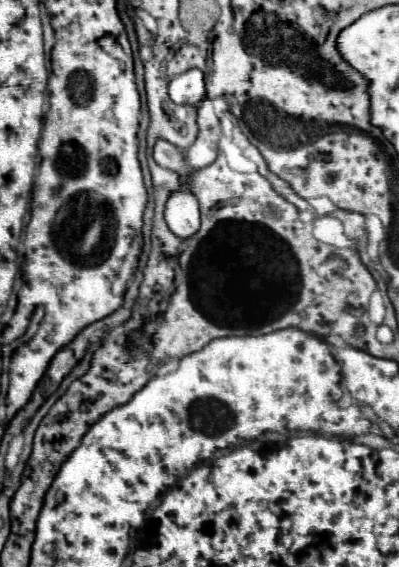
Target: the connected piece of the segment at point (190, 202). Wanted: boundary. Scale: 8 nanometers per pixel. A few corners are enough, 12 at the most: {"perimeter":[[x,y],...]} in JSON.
{"perimeter":[[188,190],[170,196],[164,216],[178,238],[200,230],[198,200]]}

